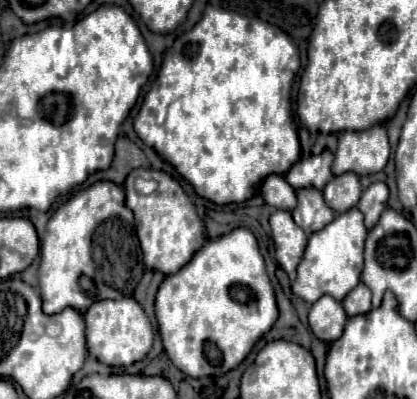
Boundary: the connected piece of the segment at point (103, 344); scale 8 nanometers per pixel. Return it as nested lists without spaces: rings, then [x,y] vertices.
[[[132,297],[122,299],[104,299],[90,305],[84,313],[86,319],[86,339],[88,339],[88,353],[104,365],[110,367],[128,367],[136,361],[142,361],[154,341],[150,319],[146,317],[140,303]]]

